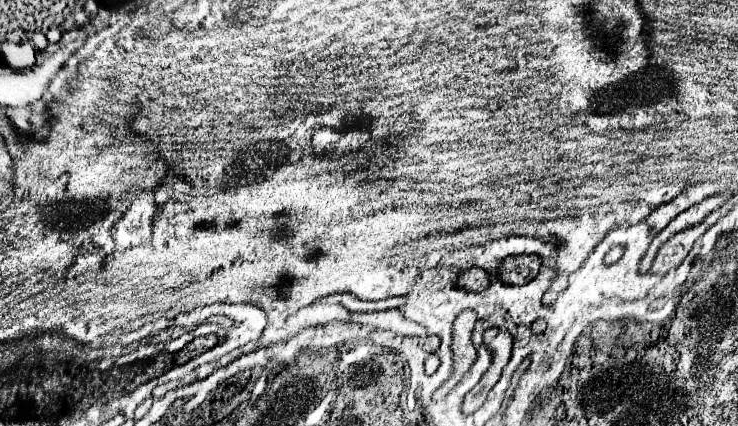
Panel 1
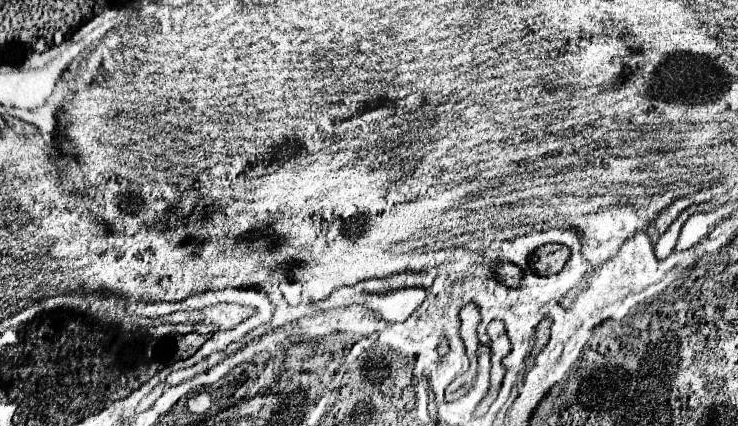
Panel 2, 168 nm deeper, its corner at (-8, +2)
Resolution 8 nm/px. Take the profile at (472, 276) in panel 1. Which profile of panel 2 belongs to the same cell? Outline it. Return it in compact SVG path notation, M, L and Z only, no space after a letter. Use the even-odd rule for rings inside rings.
M504 263L500 265L500 269L496 271L496 277L506 283L508 287L518 287L520 281L522 281L522 269L518 265L512 265L512 263Z

